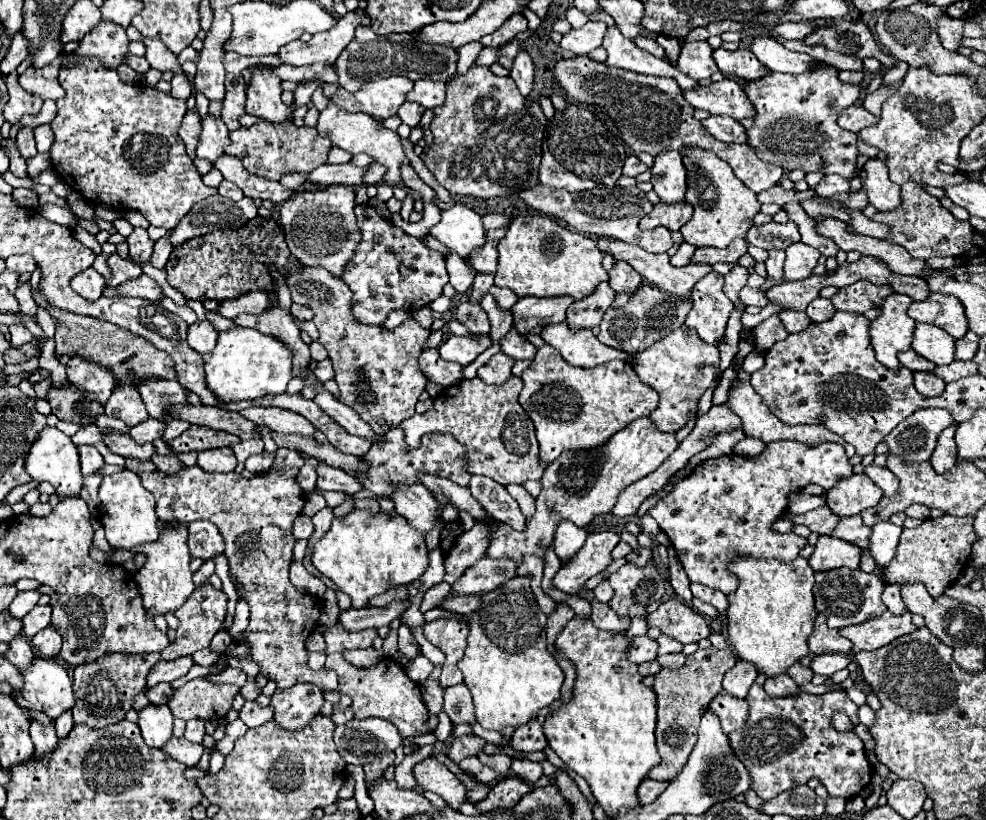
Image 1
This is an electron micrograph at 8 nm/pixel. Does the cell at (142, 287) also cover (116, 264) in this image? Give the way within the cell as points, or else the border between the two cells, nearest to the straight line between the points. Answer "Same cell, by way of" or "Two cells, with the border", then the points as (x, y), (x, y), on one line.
Two cells, with the border (105, 288), (119, 288), (122, 284), (128, 282), (128, 280), (135, 280), (137, 277), (140, 277), (143, 274)

